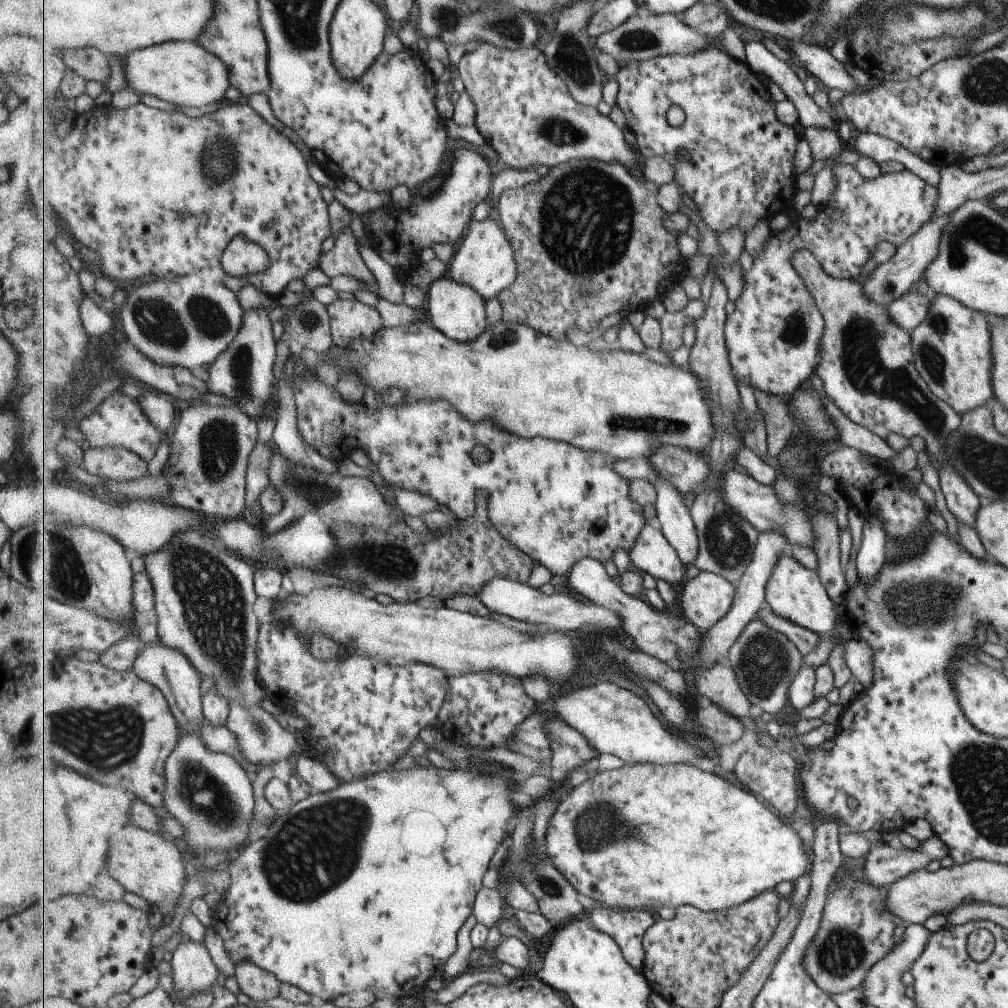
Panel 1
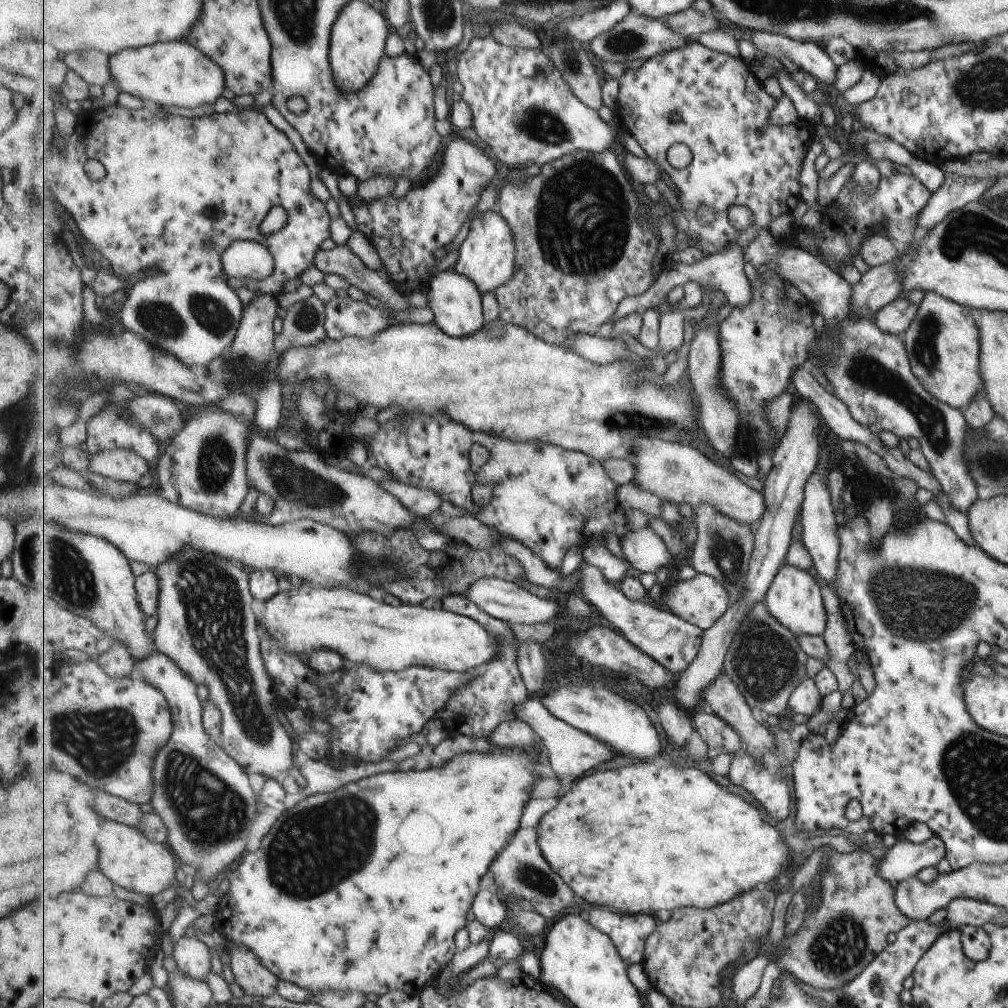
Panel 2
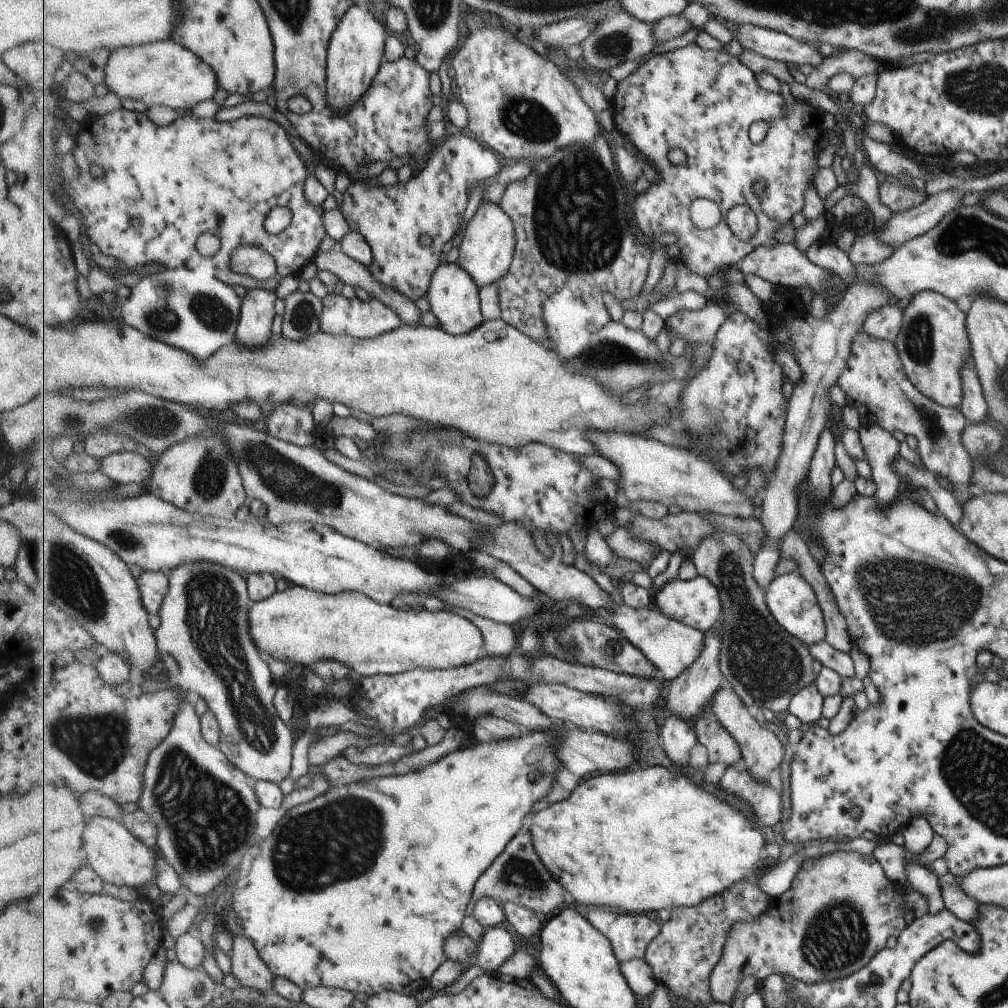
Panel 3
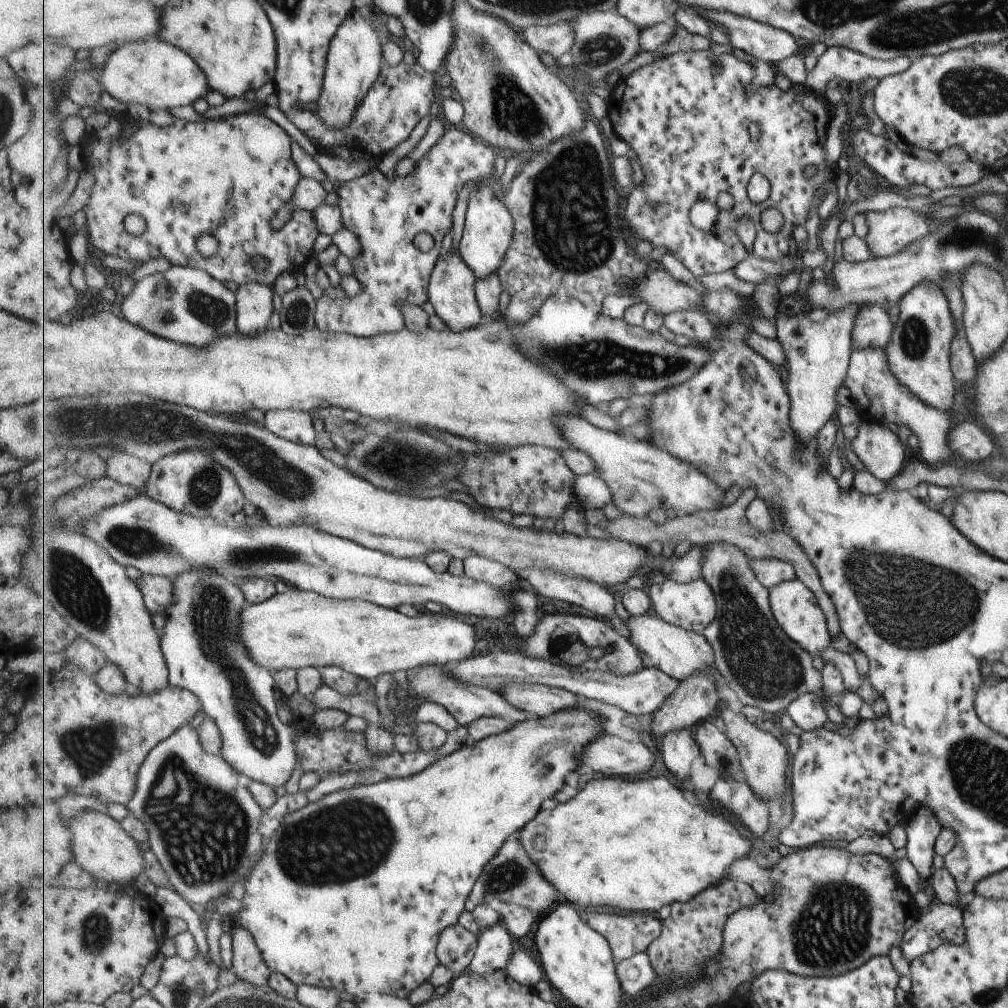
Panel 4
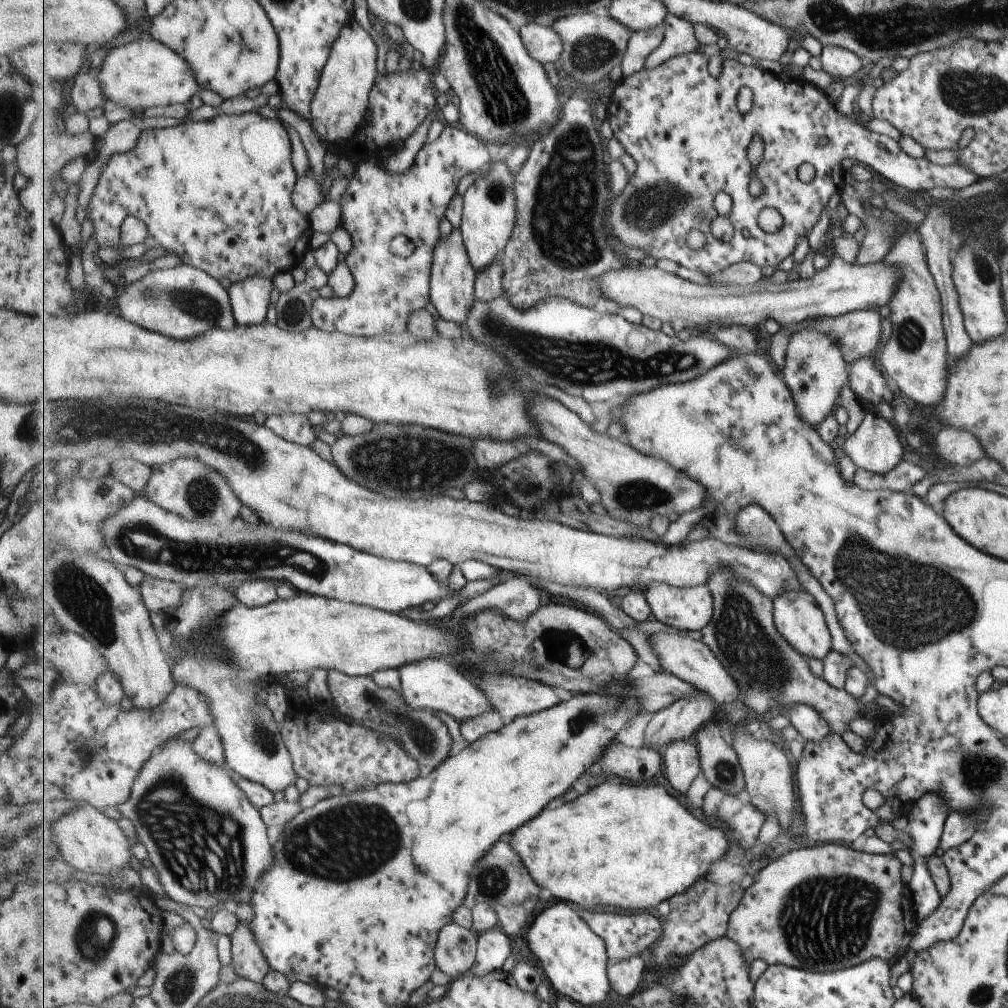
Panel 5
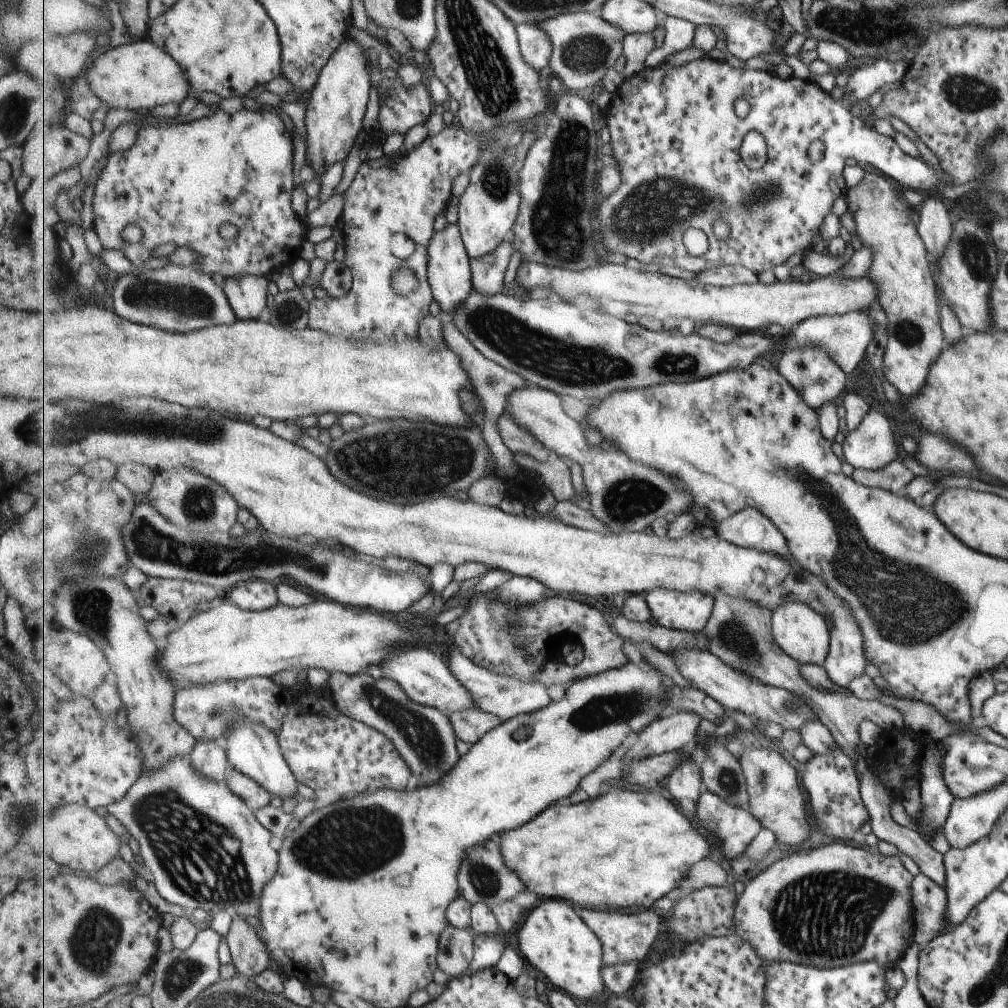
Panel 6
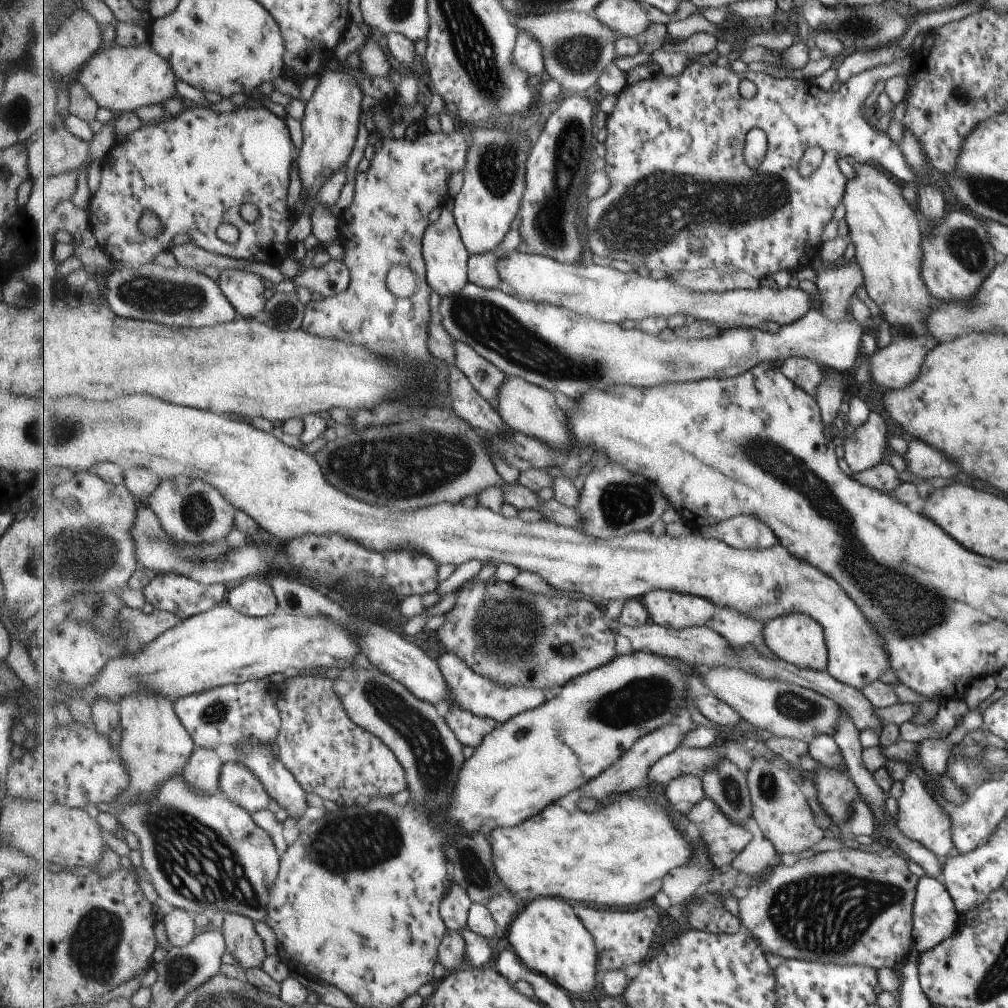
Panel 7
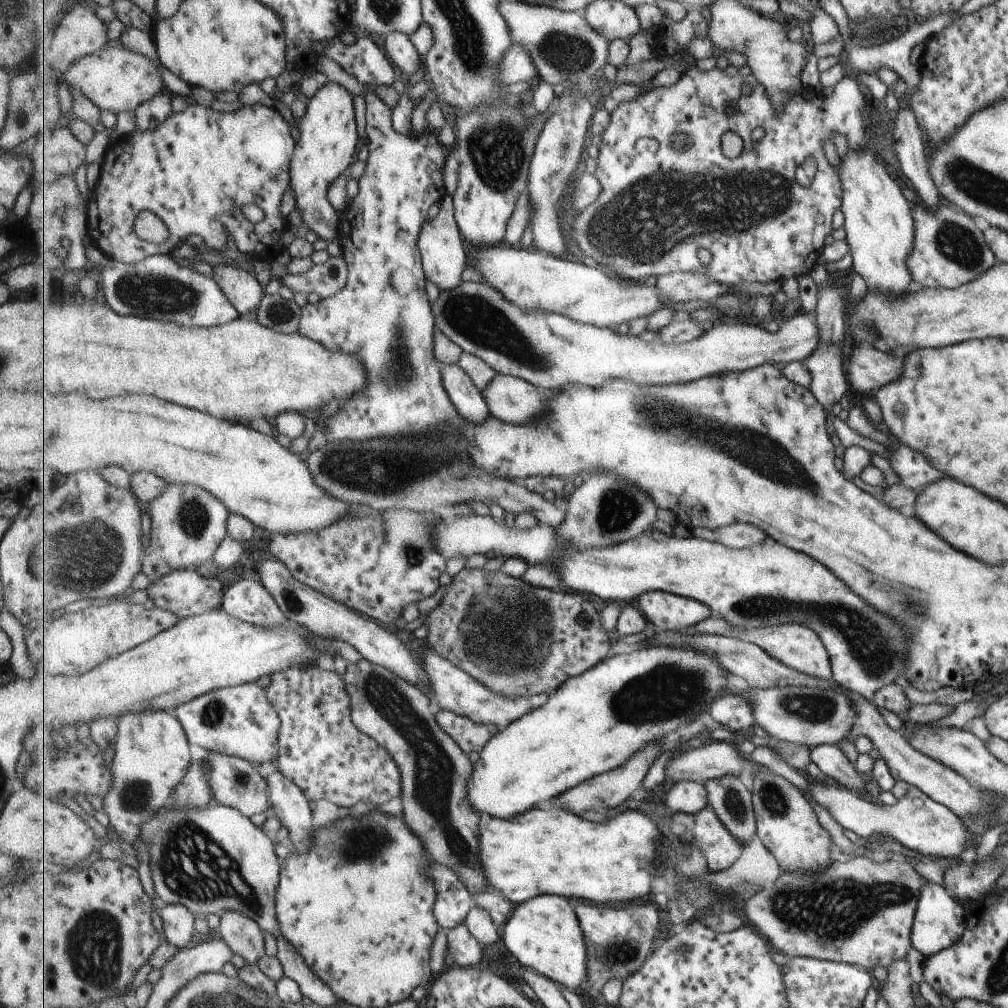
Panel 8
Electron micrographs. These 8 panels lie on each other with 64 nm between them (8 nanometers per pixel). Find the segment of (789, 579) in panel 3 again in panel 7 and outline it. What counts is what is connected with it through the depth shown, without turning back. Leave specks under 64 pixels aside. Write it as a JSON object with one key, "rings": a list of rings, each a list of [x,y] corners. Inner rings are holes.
{"rings":[[[796,613],[773,620],[764,627],[763,641],[769,644],[775,655],[793,665],[813,671],[826,671],[829,664],[828,642],[824,629],[809,616]]]}

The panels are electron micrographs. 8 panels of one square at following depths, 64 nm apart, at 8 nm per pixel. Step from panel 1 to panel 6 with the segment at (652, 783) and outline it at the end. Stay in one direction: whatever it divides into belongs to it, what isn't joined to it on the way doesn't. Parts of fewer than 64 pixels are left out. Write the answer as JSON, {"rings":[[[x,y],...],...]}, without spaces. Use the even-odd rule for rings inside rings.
{"rings":[[[612,785],[608,792],[608,796],[582,806],[556,804],[532,822],[503,834],[501,851],[505,863],[525,882],[527,890],[546,899],[564,899],[589,909],[640,906],[643,910],[654,907],[662,896],[669,896],[693,866],[710,856],[712,844],[700,834],[700,826],[694,826],[674,806],[676,802],[670,802],[662,794],[632,792],[622,786]]]}

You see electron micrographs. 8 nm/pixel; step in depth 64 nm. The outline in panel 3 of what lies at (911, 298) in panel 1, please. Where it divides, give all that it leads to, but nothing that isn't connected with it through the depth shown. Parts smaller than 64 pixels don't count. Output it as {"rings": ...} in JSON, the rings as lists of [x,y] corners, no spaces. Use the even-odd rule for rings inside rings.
{"rings":[[[895,302],[884,304],[880,308],[874,309],[870,314],[866,315],[861,330],[875,339],[894,342],[897,340],[900,330],[902,330],[902,326],[904,326],[903,312],[904,310],[899,310],[896,307]]]}

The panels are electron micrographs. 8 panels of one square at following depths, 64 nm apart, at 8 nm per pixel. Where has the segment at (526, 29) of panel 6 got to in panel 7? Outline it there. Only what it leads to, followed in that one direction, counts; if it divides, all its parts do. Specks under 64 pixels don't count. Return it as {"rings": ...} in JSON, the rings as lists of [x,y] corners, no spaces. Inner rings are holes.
{"rings":[[[522,31],[522,34],[519,35],[517,50],[513,55],[515,64],[531,75],[533,79],[541,82],[547,78],[543,46],[526,31]]]}

